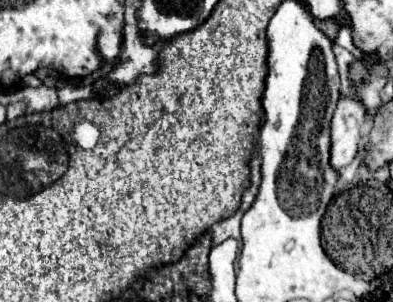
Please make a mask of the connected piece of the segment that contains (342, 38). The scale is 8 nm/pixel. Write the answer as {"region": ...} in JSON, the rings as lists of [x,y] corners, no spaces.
{"region":[[[340,26],[340,28],[338,28],[338,34],[336,34],[334,42],[336,42],[336,44],[340,44],[340,46],[344,46],[346,50],[350,50],[354,56],[362,58],[362,52],[360,52],[360,50],[354,46],[354,42],[352,42],[352,36],[350,36],[350,30],[348,30],[346,26]]]}

